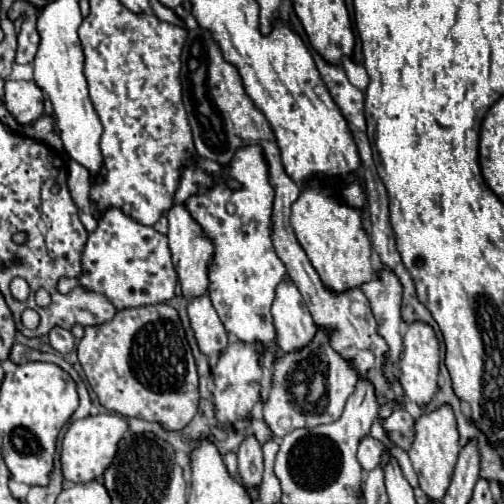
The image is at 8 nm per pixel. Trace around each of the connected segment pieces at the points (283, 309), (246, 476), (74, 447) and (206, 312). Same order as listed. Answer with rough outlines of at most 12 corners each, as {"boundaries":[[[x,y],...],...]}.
{"boundaries":[[[289,277],[277,287],[273,323],[283,353],[301,351],[317,325]],[[255,437],[239,451],[239,481],[257,489],[263,477],[263,451]],[[115,413],[77,419],[61,445],[65,481],[101,481],[129,431]],[[205,293],[187,311],[199,351],[223,355],[229,337]]]}

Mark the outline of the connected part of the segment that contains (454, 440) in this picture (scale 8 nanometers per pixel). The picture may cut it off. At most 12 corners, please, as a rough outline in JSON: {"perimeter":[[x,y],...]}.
{"perimeter":[[449,405],[415,421],[409,459],[431,503],[453,477],[459,447]]}

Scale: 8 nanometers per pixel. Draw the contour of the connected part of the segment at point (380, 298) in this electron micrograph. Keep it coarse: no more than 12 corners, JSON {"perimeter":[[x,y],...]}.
{"perimeter":[[393,271],[363,283],[389,345],[385,375],[397,379],[401,283]]}

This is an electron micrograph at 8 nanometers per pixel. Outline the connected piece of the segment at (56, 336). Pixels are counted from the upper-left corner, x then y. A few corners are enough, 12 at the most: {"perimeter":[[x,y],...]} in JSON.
{"perimeter":[[53,327],[49,341],[59,353],[71,353],[75,339],[71,331]]}

